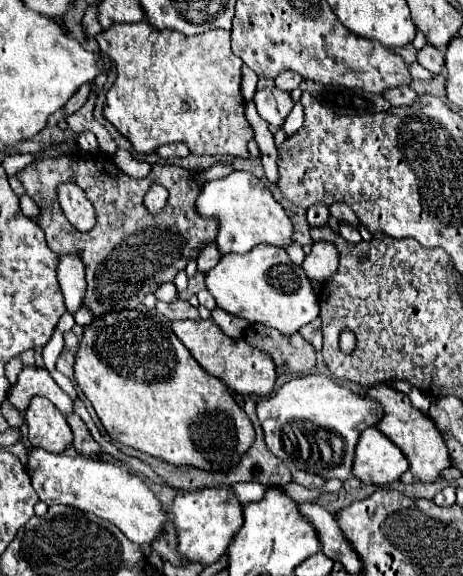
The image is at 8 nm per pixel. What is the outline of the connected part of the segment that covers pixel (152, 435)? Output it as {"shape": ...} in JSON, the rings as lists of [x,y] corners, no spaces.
{"shape":[[[131,309],[93,321],[75,357],[75,379],[113,441],[153,455],[169,465],[187,465],[211,473],[231,471],[255,443],[253,425],[225,383],[209,375],[191,357],[185,345],[171,333],[171,321],[159,313]]]}

